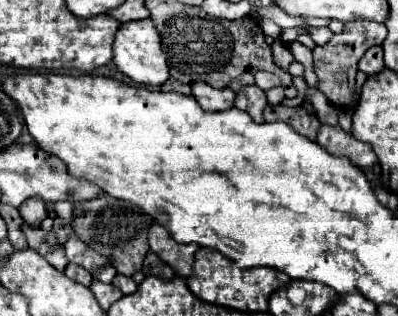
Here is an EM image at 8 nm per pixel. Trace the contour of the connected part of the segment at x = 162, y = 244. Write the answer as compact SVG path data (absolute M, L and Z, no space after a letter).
M153 224L149 228L149 246L151 252L179 274L179 278L187 278L191 274L193 258L199 250L197 244L177 244L161 224Z

